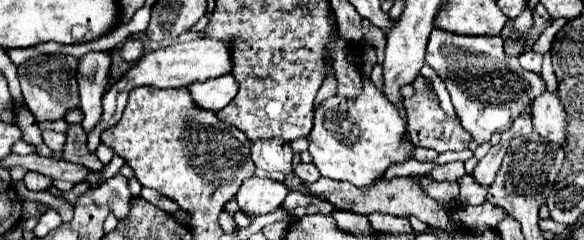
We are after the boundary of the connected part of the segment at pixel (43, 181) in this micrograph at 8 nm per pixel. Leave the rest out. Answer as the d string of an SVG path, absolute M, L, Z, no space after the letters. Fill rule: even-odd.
M29 172L29 176L25 176L23 182L29 190L35 190L35 192L43 192L43 190L51 188L51 184L53 184L51 178L47 178L43 174L37 174L37 172Z

